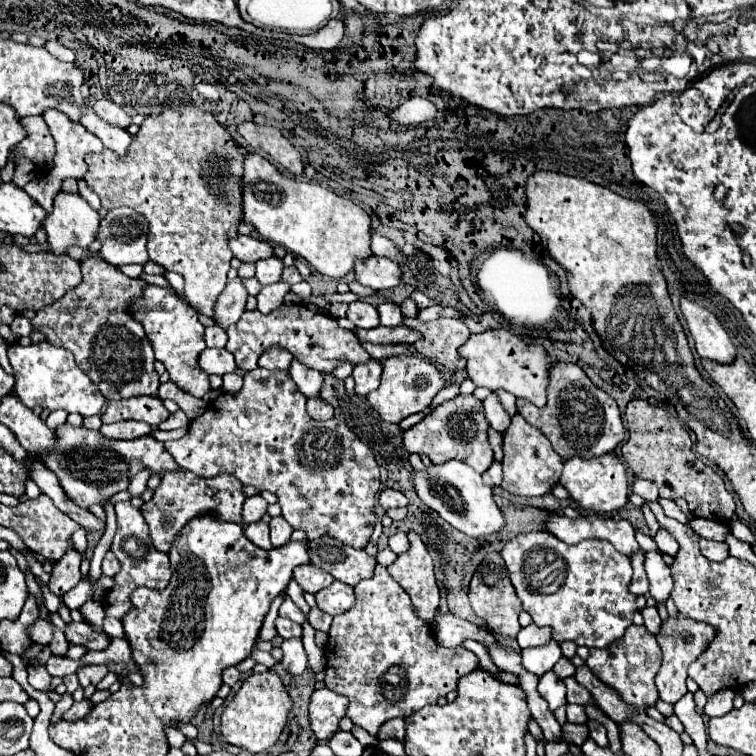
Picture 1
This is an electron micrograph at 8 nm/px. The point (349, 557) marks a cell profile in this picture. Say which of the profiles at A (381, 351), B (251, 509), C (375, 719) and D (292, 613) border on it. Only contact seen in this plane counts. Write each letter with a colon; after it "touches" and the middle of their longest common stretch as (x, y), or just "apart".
A: apart
B: apart
C: touches (366, 578)
D: apart

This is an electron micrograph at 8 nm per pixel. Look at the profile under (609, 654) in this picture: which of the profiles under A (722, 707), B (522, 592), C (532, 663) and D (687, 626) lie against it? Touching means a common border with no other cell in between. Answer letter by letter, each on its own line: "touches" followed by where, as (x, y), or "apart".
A: apart
B: touches (613, 642)
C: apart
D: touches (659, 666)

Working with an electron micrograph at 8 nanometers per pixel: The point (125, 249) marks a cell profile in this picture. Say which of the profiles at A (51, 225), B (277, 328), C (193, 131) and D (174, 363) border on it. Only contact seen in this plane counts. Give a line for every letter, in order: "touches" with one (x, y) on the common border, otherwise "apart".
A: touches (97, 228)
B: apart
C: touches (144, 218)
D: apart

